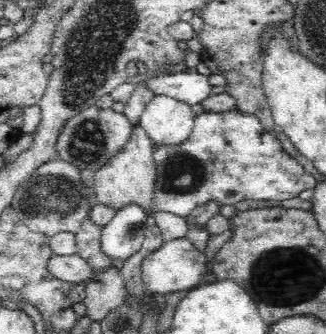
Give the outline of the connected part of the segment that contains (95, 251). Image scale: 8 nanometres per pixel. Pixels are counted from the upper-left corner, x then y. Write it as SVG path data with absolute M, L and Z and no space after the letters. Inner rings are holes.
M87 214L82 221L81 229L76 233L77 255L81 256L87 263L91 264L93 273L111 266L111 258L103 254L101 247L102 227L91 220Z

